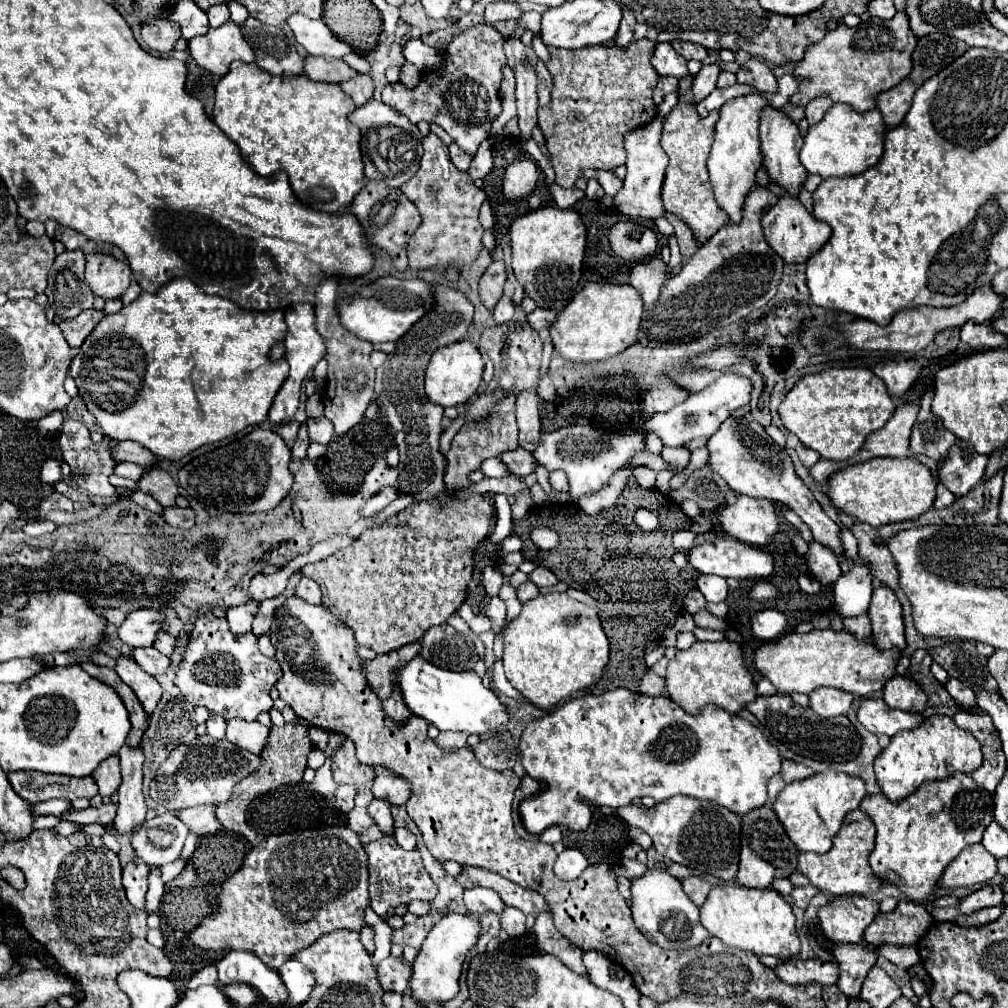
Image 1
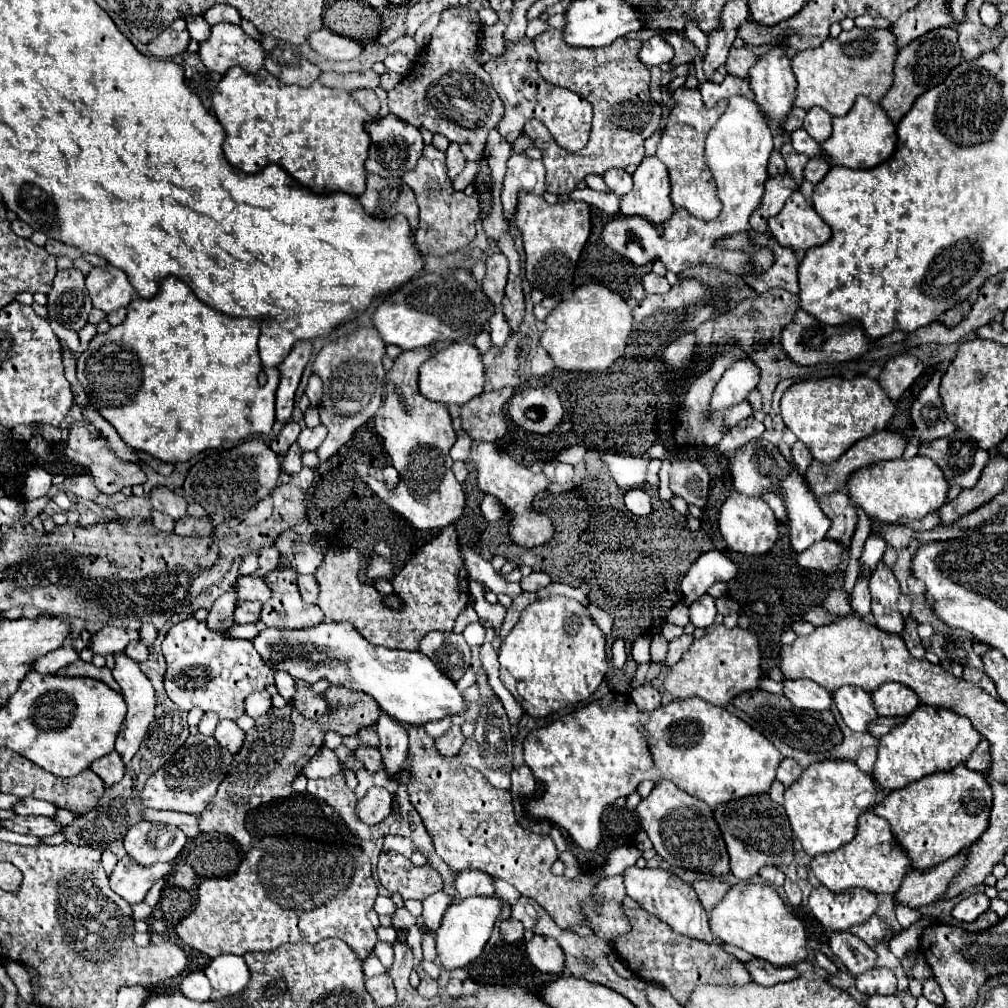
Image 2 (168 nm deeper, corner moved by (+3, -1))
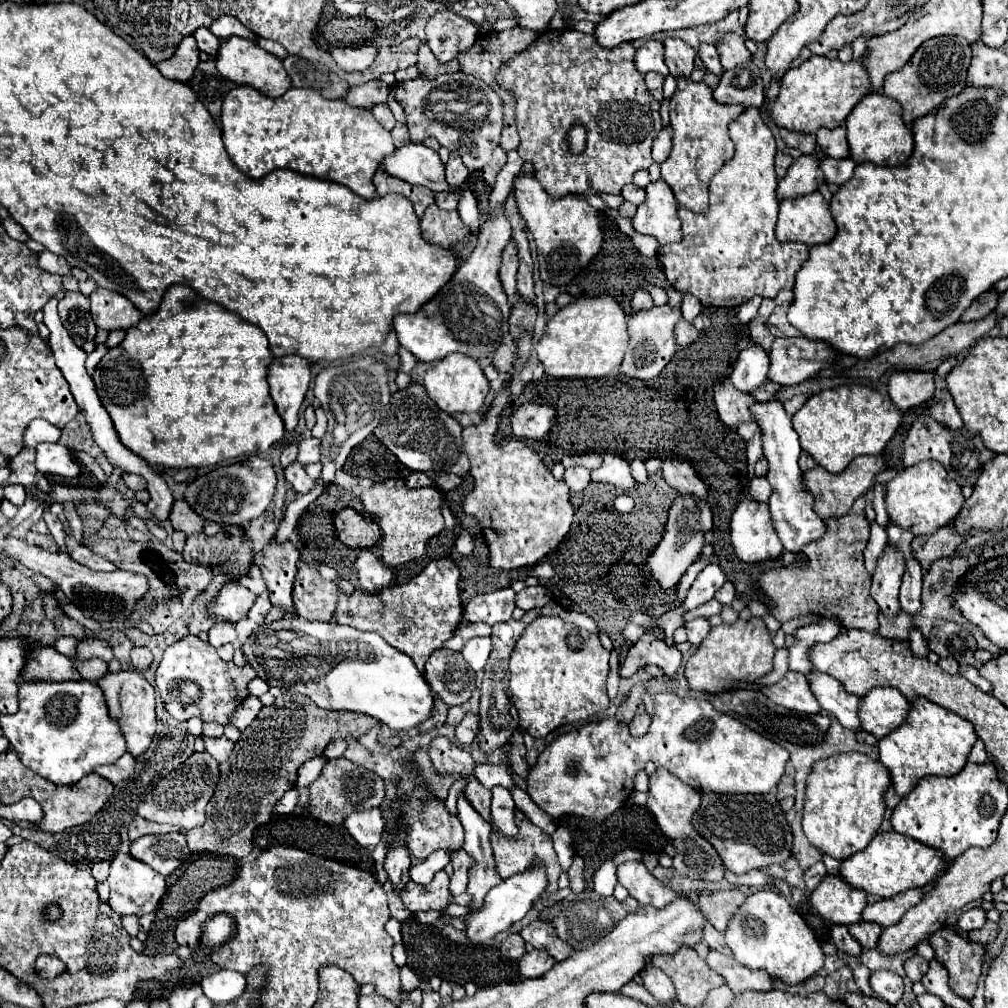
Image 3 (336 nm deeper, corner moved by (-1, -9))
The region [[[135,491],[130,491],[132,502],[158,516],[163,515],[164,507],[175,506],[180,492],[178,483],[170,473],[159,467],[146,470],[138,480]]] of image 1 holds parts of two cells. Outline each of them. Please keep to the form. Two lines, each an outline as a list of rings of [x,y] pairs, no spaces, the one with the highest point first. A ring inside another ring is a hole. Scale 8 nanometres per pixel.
[[[152,467],[146,470],[136,483],[140,492],[149,494],[161,506],[167,508],[176,505],[176,498],[180,495],[178,483],[175,476],[166,470]]]
[[[138,489],[135,491],[130,491],[132,502],[137,503],[139,506],[142,506],[145,510],[149,510],[153,512],[153,514],[157,514],[158,516],[163,515],[164,506],[157,503],[153,497],[149,496],[149,494],[144,494],[140,492]]]

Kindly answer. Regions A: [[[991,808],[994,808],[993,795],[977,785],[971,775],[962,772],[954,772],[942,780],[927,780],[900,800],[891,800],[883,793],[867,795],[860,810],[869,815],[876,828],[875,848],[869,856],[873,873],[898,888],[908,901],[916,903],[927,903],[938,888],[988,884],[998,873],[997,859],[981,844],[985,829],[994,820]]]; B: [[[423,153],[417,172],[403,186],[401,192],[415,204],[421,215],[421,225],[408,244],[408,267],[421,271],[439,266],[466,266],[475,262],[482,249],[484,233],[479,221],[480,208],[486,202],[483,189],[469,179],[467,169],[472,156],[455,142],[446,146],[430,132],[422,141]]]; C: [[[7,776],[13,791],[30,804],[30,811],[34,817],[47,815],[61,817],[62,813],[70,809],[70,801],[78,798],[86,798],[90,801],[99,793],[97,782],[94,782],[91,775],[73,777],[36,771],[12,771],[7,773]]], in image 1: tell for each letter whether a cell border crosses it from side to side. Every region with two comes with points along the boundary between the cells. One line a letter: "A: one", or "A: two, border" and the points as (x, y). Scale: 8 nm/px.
A: two, border (980, 843), (975, 842), (968, 845), (948, 864), (936, 882), (937, 888)
B: two, border (448, 146), (447, 151), (450, 161), (459, 170), (466, 172)
C: two, border (69, 801), (62, 798), (51, 798), (30, 804)

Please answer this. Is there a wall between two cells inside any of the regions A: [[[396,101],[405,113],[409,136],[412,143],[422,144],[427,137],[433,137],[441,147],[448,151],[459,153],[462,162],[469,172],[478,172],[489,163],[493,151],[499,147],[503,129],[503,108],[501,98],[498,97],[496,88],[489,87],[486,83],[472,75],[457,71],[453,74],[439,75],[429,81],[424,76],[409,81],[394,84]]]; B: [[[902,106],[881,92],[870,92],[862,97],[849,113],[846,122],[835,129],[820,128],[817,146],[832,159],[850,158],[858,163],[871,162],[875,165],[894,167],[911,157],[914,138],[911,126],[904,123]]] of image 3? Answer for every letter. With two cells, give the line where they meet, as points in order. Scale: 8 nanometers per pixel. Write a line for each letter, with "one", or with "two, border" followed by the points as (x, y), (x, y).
A: one
B: two, border (844, 125), (847, 141), (849, 157)

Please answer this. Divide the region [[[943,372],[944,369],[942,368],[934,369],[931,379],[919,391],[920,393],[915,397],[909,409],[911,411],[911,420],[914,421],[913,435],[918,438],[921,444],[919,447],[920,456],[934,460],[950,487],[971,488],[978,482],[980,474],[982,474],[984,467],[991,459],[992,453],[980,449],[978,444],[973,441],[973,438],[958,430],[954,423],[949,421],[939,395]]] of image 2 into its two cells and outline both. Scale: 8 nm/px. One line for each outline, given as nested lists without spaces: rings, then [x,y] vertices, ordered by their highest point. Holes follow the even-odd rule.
[[[942,368],[934,369],[931,379],[919,391],[909,409],[911,420],[914,421],[913,435],[920,444],[929,444],[935,439],[947,437],[957,428],[949,421],[939,395],[943,372]]]
[[[958,428],[947,437],[921,444],[919,448],[920,456],[929,457],[940,467],[950,487],[974,487],[992,456]]]

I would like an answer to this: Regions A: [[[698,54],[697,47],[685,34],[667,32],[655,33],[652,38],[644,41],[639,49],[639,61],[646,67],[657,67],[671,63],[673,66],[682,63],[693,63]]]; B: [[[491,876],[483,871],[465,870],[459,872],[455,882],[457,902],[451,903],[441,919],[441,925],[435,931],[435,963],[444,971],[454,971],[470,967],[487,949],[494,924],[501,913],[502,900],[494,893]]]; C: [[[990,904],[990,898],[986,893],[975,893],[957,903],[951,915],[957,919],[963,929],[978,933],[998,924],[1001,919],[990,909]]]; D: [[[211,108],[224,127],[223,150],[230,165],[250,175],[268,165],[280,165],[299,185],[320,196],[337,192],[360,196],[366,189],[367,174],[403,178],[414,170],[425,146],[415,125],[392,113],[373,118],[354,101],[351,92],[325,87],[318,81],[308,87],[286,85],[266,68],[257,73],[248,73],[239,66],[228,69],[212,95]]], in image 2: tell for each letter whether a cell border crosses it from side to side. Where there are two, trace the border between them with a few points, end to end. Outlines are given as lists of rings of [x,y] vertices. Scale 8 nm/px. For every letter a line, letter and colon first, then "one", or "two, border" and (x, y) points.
A: two, border (662, 34), (663, 38), (673, 49), (674, 54), (671, 62)
B: two, border (495, 896), (474, 895), (458, 900)
C: two, border (989, 908), (974, 920), (970, 922), (962, 921), (960, 923)
D: two, border (373, 119), (368, 120), (363, 125), (369, 137), (368, 152), (363, 165), (367, 173)

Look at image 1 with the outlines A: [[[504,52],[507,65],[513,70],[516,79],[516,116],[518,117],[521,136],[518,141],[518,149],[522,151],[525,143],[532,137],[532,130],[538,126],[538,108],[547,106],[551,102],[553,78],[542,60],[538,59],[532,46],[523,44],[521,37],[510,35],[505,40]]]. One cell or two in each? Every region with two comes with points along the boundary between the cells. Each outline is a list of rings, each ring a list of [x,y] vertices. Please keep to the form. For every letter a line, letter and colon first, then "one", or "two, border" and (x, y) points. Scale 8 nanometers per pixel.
A: two, border (537, 58), (534, 72), (536, 75), (535, 91), (539, 107)

